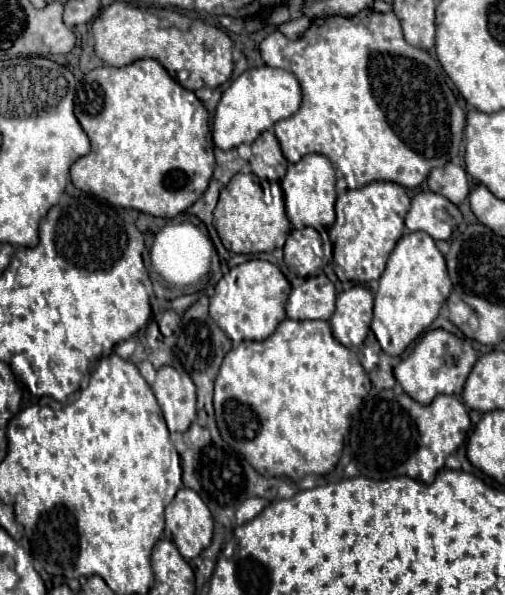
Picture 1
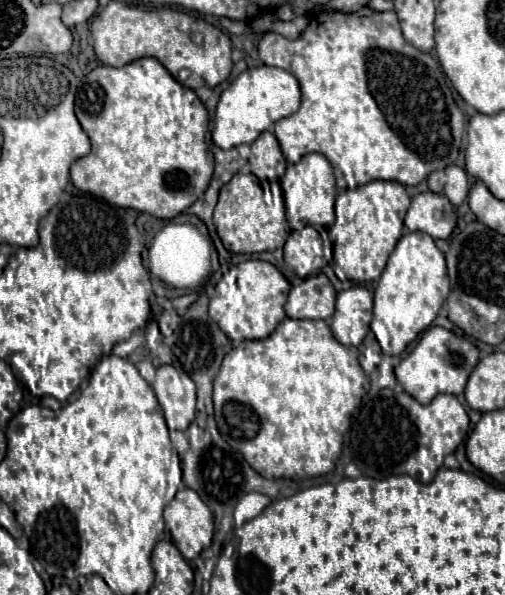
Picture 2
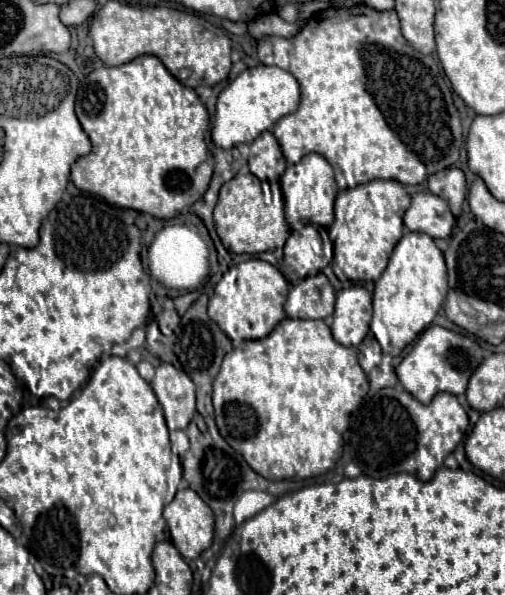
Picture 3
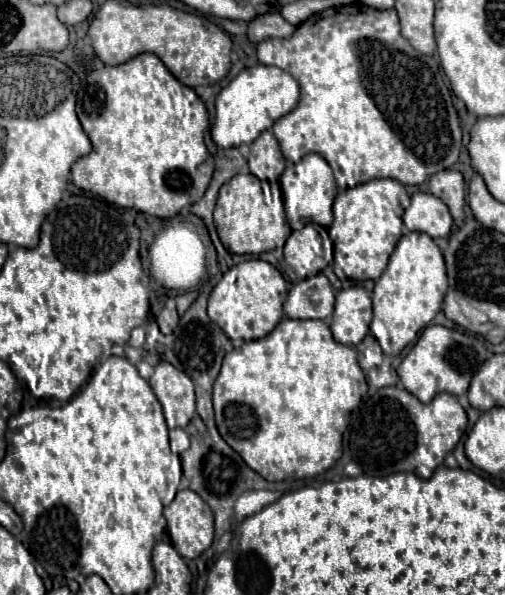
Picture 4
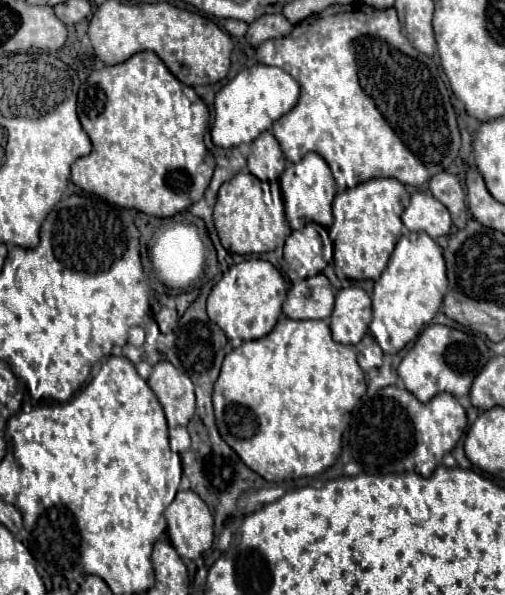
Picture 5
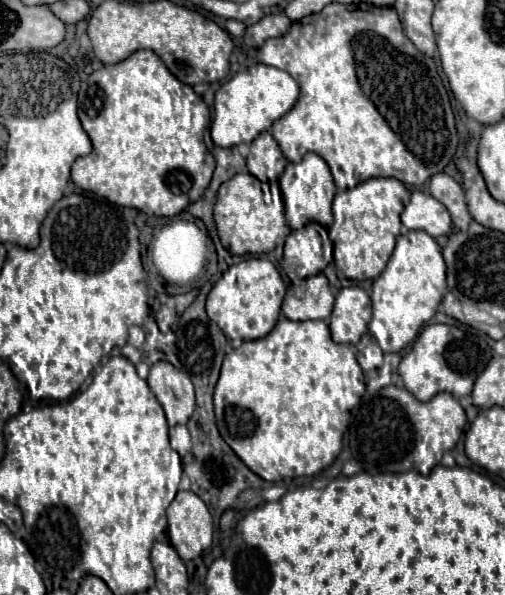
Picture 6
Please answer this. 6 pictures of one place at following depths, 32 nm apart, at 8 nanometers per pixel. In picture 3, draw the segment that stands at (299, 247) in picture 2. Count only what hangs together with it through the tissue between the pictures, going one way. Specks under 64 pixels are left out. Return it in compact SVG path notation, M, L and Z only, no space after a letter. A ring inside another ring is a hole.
M308 224L292 232L284 245L283 258L293 280L318 274L333 259L333 244L327 229Z

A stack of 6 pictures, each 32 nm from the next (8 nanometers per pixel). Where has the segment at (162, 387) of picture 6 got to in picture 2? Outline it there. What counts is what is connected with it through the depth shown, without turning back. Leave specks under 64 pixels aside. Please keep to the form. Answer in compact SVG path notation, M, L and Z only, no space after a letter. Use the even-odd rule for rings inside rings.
M162 364L156 370L152 390L162 406L170 430L186 430L195 419L196 385L184 370Z

